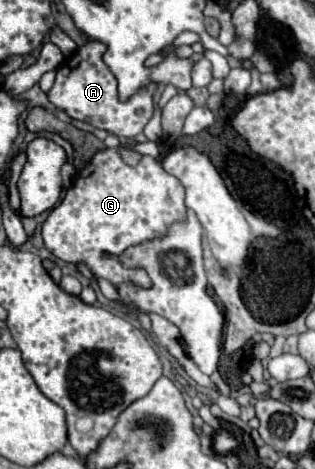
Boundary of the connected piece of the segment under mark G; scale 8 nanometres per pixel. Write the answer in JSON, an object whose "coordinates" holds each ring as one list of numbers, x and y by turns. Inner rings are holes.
{"coordinates":[[104,148,94,154,90,164,80,170,74,184,68,188,64,200,52,208,46,222,42,224,42,238,44,246,50,250,50,254,62,262,68,264,86,264,94,278,104,278,114,286,120,286,124,282,130,282,140,288,150,288,152,282,142,268,126,268,118,262,118,256,128,248,142,242,150,242,154,238,166,236,166,230,174,222,186,220,186,204,184,204,184,186,168,174,160,160,152,156,142,156,142,160,136,166,128,166,120,154,112,148]]}

